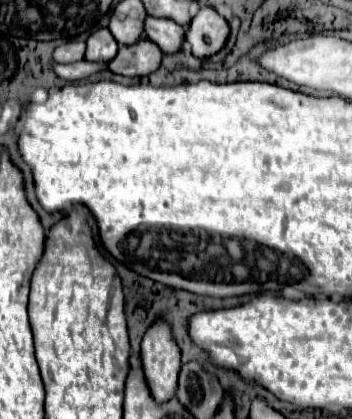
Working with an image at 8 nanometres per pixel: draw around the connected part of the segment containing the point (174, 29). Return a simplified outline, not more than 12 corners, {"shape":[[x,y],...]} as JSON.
{"shape":[[147,16],[145,36],[163,52],[181,50],[185,30],[169,18]]}

